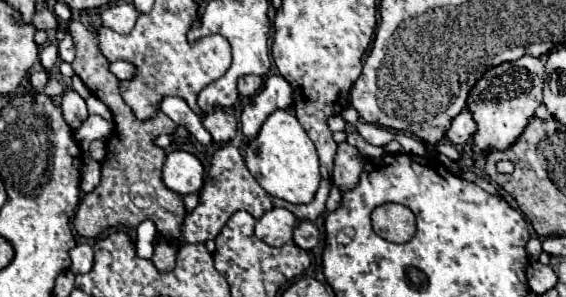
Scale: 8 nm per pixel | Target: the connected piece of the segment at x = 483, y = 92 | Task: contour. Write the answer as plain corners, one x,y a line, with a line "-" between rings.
524,55
512,63
502,63
484,73
484,77
474,85
468,99
468,109
478,125
474,135
474,151
486,151
490,147
508,149
518,135
528,125
536,107
542,103
542,83
544,83
544,63
538,57

